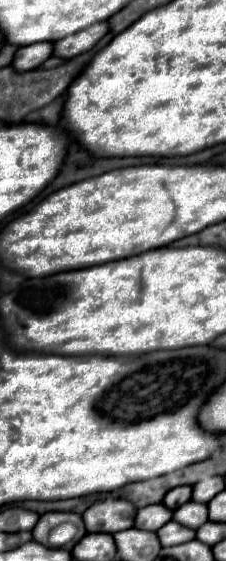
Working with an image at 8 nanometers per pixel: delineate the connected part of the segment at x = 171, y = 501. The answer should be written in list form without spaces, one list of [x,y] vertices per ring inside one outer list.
[[[177,486],[173,488],[171,492],[167,492],[163,504],[169,508],[169,510],[175,510],[177,506],[181,506],[183,502],[189,502],[191,500],[191,486]]]

